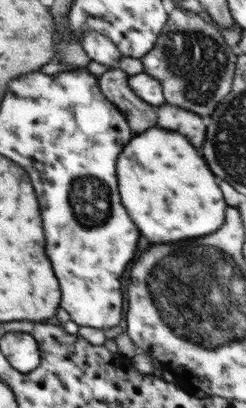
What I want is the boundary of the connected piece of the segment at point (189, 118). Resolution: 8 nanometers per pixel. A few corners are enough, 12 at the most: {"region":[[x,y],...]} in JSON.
{"region":[[164,102],[157,107],[160,128],[204,144],[207,120]]}

